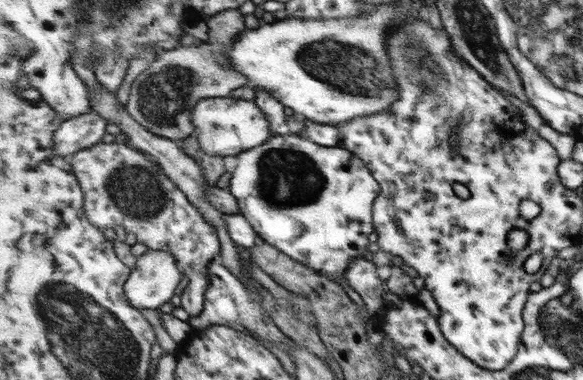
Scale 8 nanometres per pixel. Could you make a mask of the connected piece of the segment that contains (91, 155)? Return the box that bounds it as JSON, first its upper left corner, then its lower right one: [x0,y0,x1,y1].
[68,141,222,317]

